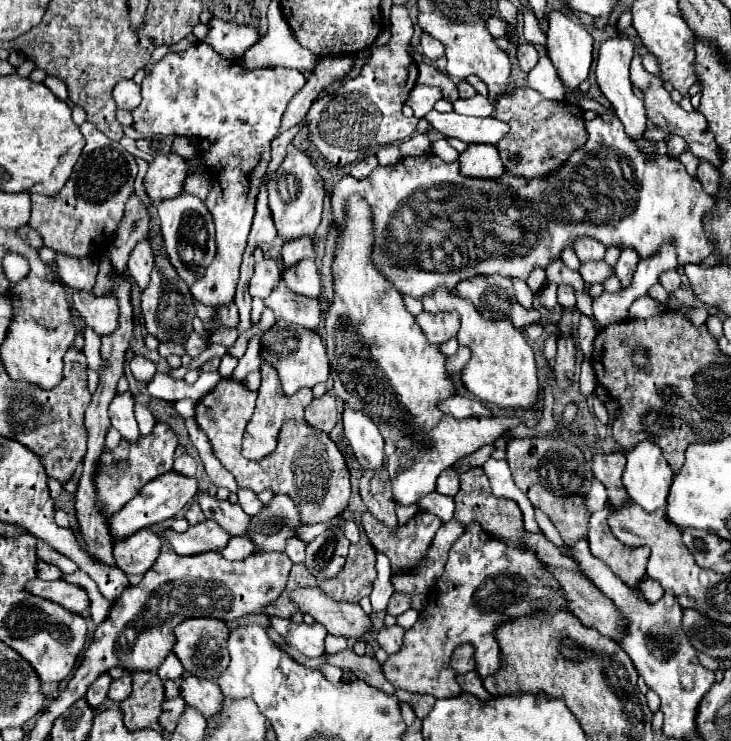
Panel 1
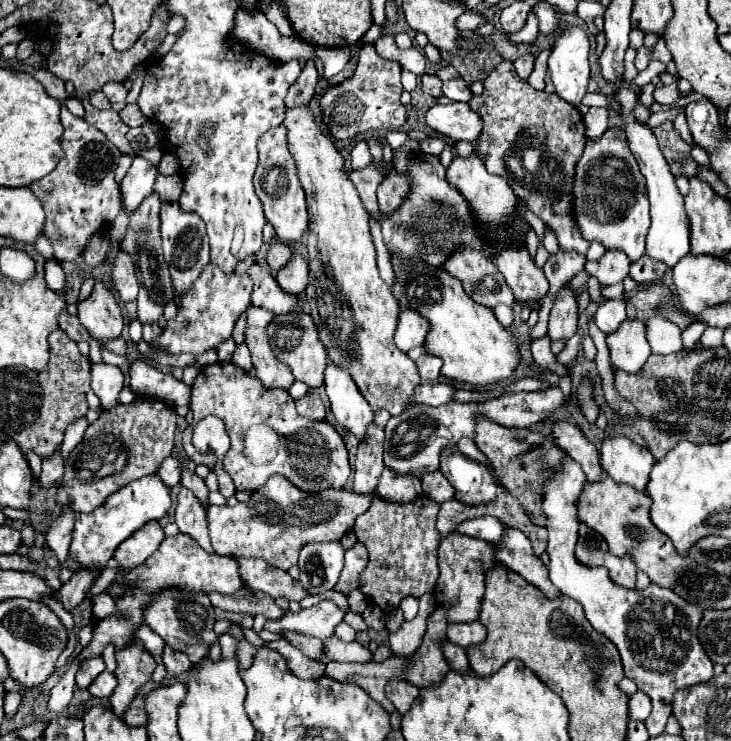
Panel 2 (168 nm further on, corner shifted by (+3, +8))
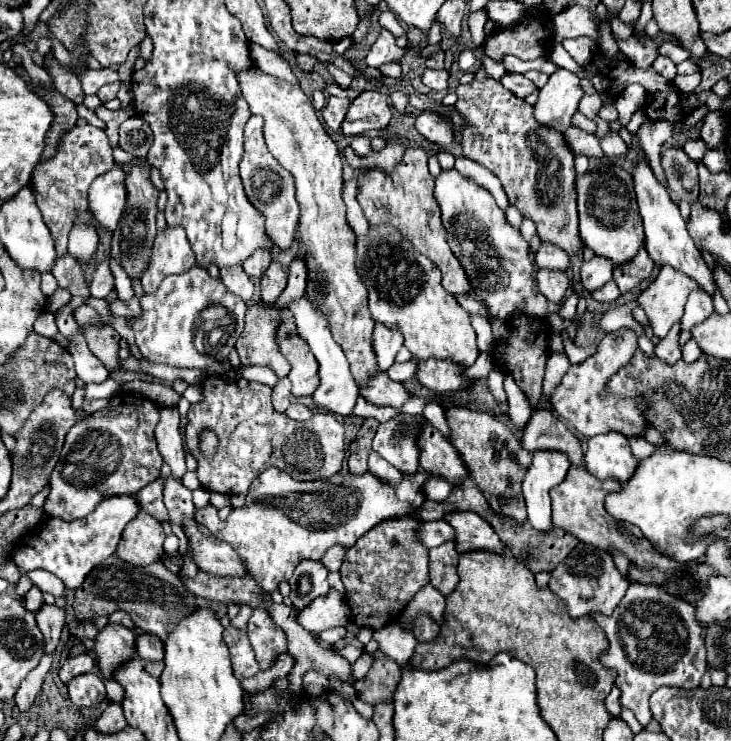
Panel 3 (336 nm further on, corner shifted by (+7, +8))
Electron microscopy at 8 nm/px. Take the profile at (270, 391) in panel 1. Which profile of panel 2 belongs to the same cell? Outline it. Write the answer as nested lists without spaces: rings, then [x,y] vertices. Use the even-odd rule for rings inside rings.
[[[244,327],[244,341],[248,343],[250,355],[252,355],[252,365],[256,369],[256,377],[266,385],[266,387],[282,387],[288,389],[294,383],[294,375],[286,363],[278,361],[276,355],[270,349],[266,329],[258,327]]]

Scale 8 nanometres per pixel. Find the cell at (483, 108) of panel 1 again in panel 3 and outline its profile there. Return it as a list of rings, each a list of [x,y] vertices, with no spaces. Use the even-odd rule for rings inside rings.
[[[426,69],[422,75],[424,85],[428,85],[434,91],[446,91],[448,89],[448,79],[450,73],[448,71],[434,71],[434,69]]]

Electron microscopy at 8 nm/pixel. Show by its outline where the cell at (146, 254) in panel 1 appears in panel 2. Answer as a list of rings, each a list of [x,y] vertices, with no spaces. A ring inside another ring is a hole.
[[[118,251],[114,255],[114,267],[112,267],[112,285],[114,285],[114,293],[126,303],[136,299],[138,295],[138,277],[136,277],[136,269],[134,269],[134,261],[130,255]]]

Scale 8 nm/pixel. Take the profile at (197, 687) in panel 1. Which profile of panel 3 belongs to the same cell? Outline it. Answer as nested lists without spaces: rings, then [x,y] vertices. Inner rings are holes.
[[[140,633],[136,637],[136,653],[146,661],[164,661],[164,645],[156,635]]]

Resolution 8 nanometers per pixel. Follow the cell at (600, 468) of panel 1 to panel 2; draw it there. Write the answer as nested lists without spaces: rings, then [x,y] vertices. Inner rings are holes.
[[[554,421],[552,423],[552,439],[556,447],[562,447],[572,459],[576,459],[582,465],[582,471],[590,483],[598,481],[602,477],[600,467],[600,453],[596,445],[592,445],[580,431],[580,427],[568,423],[568,421]]]

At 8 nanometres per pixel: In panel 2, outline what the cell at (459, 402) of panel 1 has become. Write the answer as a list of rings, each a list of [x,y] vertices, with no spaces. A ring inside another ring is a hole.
[[[420,383],[420,387],[414,387],[414,399],[410,399],[410,403],[418,403],[418,405],[444,405],[452,401],[454,395],[454,387],[448,383]]]

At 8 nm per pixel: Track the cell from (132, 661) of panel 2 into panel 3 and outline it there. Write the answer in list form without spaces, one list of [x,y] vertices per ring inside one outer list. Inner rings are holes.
[[[106,625],[96,635],[94,651],[100,657],[102,675],[114,679],[116,669],[136,655],[136,633],[122,625]]]

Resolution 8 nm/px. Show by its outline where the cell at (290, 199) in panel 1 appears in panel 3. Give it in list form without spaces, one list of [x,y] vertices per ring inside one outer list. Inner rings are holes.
[[[252,115],[250,121],[246,123],[244,129],[244,157],[240,163],[240,175],[244,181],[246,195],[250,203],[264,215],[266,219],[266,233],[270,239],[280,247],[280,249],[290,249],[290,245],[296,239],[296,229],[298,229],[298,219],[300,219],[300,209],[294,197],[294,179],[292,175],[272,157],[264,143],[264,119],[258,115]]]

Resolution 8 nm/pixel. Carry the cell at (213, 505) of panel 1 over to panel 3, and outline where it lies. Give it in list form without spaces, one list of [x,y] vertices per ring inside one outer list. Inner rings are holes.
[[[176,407],[160,409],[156,441],[158,441],[158,451],[164,457],[164,463],[168,463],[172,469],[172,475],[176,479],[182,479],[182,475],[186,473],[186,463],[184,463],[186,451],[180,437],[180,415]]]

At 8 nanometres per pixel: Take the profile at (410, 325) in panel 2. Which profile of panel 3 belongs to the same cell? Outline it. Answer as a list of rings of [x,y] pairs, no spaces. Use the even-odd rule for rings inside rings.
[[[376,323],[374,327],[374,351],[378,355],[378,367],[388,371],[394,363],[398,349],[404,345],[402,331],[398,327],[386,327],[384,323]]]

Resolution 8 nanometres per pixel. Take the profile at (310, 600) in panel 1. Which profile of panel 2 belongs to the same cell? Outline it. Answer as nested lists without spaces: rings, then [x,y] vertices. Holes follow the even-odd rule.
[[[234,557],[238,559],[238,571],[242,571],[242,579],[246,579],[246,587],[254,591],[264,591],[270,597],[286,597],[300,601],[306,597],[306,591],[300,583],[294,583],[292,577],[286,571],[280,571],[276,567],[270,567],[264,559],[246,559],[246,557]]]

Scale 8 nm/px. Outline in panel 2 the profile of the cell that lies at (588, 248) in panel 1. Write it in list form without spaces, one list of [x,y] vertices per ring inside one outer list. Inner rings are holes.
[[[510,61],[496,65],[484,79],[482,95],[472,95],[468,105],[484,123],[474,151],[482,163],[486,163],[486,169],[494,175],[508,177],[514,195],[556,233],[560,249],[586,255],[590,243],[578,231],[576,219],[562,213],[562,199],[574,199],[574,169],[586,145],[584,123],[578,109],[554,93],[538,91],[520,81]]]

